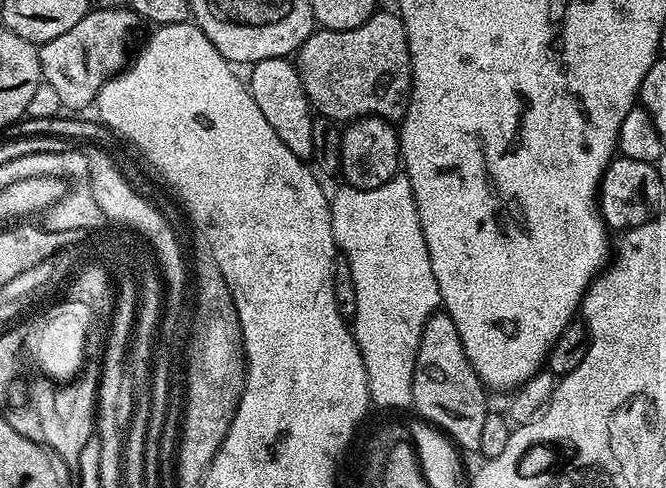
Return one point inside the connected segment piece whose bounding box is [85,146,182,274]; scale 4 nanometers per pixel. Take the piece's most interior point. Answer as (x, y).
(114, 192)

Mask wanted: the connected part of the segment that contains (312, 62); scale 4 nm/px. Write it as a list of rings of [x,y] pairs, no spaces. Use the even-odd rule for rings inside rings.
[[[378,10],[354,30],[314,30],[294,56],[302,86],[319,115],[337,122],[380,116],[399,122],[412,92],[412,67],[406,26],[395,11]]]

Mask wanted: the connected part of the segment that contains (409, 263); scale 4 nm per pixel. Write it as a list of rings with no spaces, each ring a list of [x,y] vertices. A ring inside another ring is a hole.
[[[397,174],[390,178],[390,182],[374,186],[374,190],[340,186],[336,193],[331,193],[330,207],[336,246],[339,255],[348,260],[354,280],[357,309],[350,319],[350,327],[366,366],[369,401],[376,408],[411,409],[414,364],[422,342],[422,330],[441,303],[438,278],[434,278],[434,266],[430,266],[430,250],[426,250],[426,238],[422,234],[422,222],[414,202],[410,178]]]

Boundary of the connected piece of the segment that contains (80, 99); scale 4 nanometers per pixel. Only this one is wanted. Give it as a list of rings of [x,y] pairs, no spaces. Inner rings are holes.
[[[131,7],[98,8],[88,11],[82,22],[66,30],[66,34],[58,34],[58,38],[39,45],[43,83],[54,86],[65,109],[91,105],[104,82],[124,71],[130,60],[128,43],[136,32],[136,24],[138,17]]]

